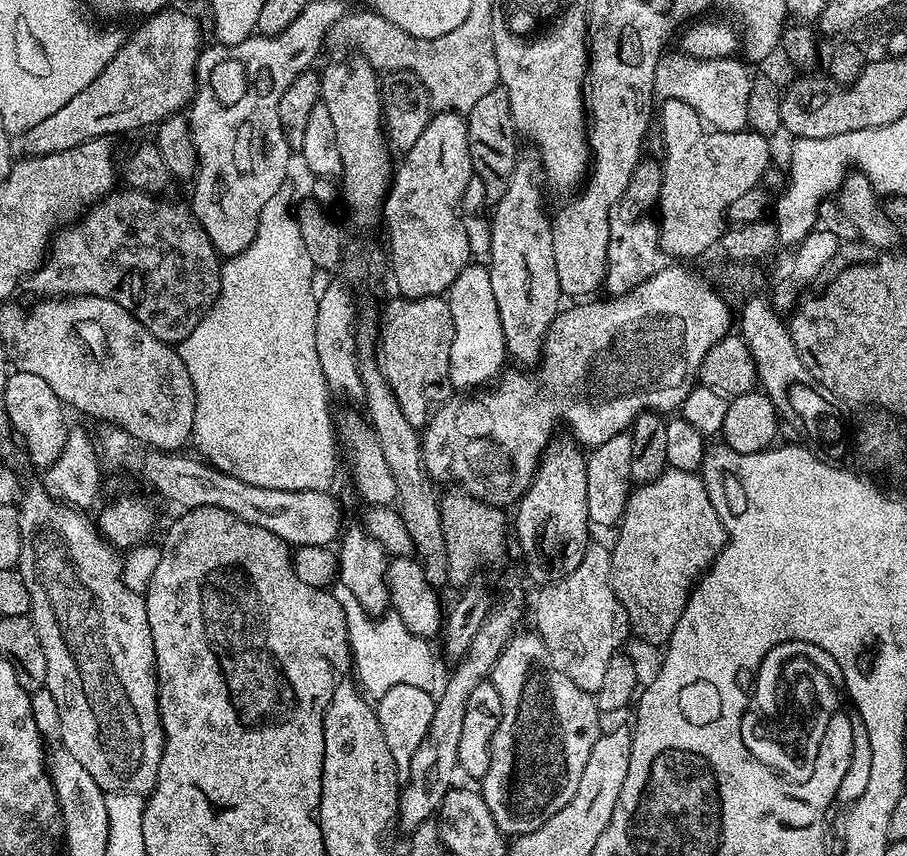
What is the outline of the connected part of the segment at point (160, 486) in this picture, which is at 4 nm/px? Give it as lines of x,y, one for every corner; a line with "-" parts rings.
108,426
104,433
98,436
98,452
103,463
112,468
125,468
128,472
137,472
152,488
157,488
172,504
177,504
177,509
187,510
198,506
218,506
222,510
230,510
242,522
250,522
254,526
262,526
262,530
270,530
270,534
278,534
290,546
314,546
322,544
331,545
341,535
340,504
325,490
274,490
266,486
250,486
242,482
242,478
234,478
222,470
213,468
211,464
195,455
173,454
159,450
149,450
140,441
135,440
124,428

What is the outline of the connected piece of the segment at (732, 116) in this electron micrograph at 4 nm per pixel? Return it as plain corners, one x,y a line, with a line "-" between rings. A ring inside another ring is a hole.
677,50
663,53
655,67
653,95
659,101
684,101
700,115
705,125
720,132
741,132
747,127
752,76
749,67
735,57
698,59

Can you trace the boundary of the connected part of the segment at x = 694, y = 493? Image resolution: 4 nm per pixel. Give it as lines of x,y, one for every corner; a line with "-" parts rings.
669,467
650,483
633,487
628,494
624,518
615,529
614,535
616,535
616,545
613,543
610,548
612,553
612,585
618,602
622,602
628,615
628,627
635,635
637,632
648,644
667,645
670,634
674,634
674,626
678,626
678,622
682,618
682,610
686,610
688,596
696,587
696,581
707,572
709,566
716,560
716,555
723,550
724,543
728,540
728,532
724,529
722,518
718,518
718,510
714,510
714,502
710,502
710,494
706,490
703,479
696,472
684,472
682,469

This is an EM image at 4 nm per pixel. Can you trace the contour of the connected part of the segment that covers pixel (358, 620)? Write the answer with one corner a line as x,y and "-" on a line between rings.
337,583
331,589
331,594
338,606
342,606
346,618
354,675
359,687
369,697
379,698
394,686
418,686
427,692
432,692
437,687
436,660
428,645
431,643
425,637
411,632
406,622
402,622
402,618
398,618
394,611
389,610
379,618
369,616
345,584

